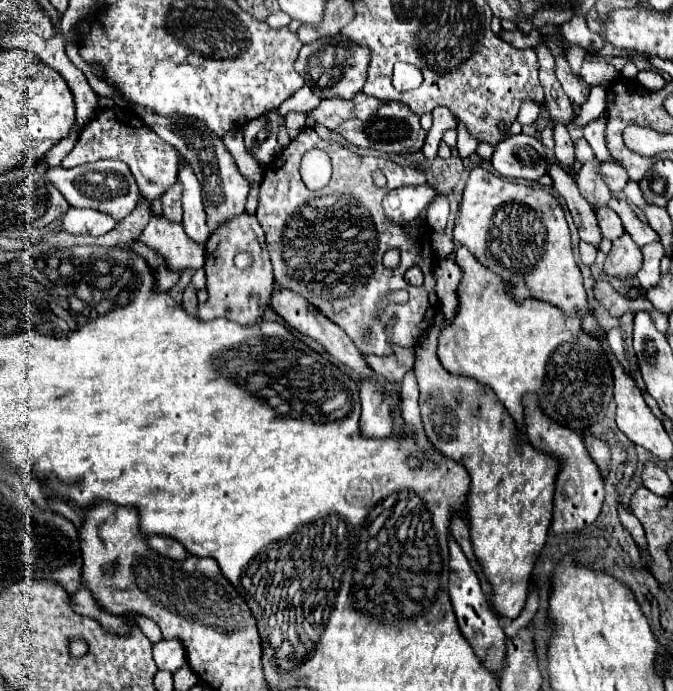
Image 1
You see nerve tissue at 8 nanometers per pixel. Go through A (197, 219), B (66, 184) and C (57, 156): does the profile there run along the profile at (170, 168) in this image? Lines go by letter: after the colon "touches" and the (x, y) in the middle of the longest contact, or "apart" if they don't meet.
A: touches (178, 169)
B: touches (113, 159)
C: touches (71, 148)

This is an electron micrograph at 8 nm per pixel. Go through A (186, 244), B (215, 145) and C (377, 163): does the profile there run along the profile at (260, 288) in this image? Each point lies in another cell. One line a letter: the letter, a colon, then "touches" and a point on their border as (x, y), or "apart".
A: touches (204, 256)
B: touches (227, 220)
C: touches (266, 248)

